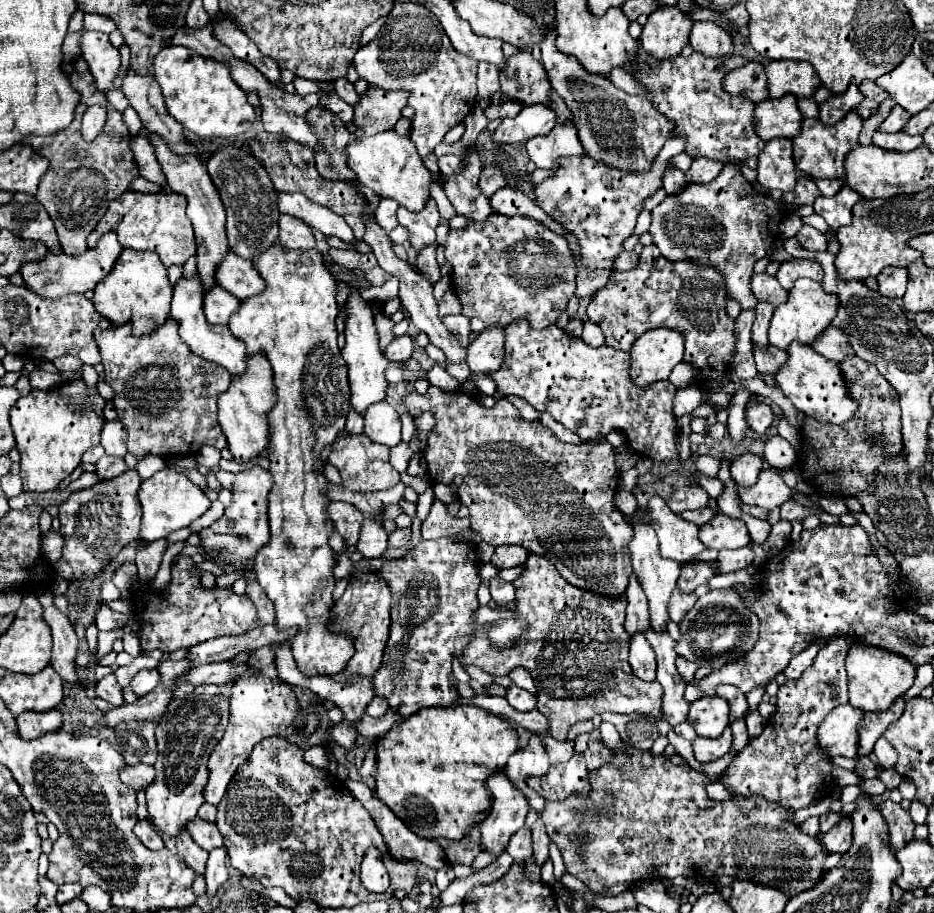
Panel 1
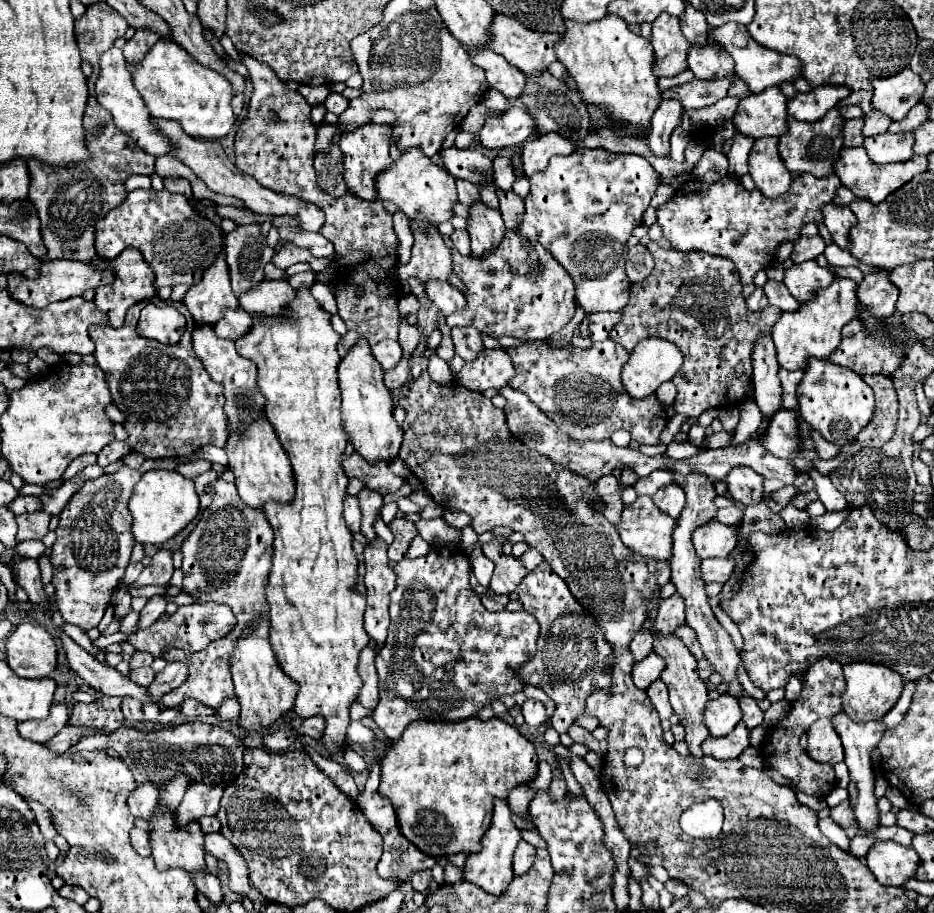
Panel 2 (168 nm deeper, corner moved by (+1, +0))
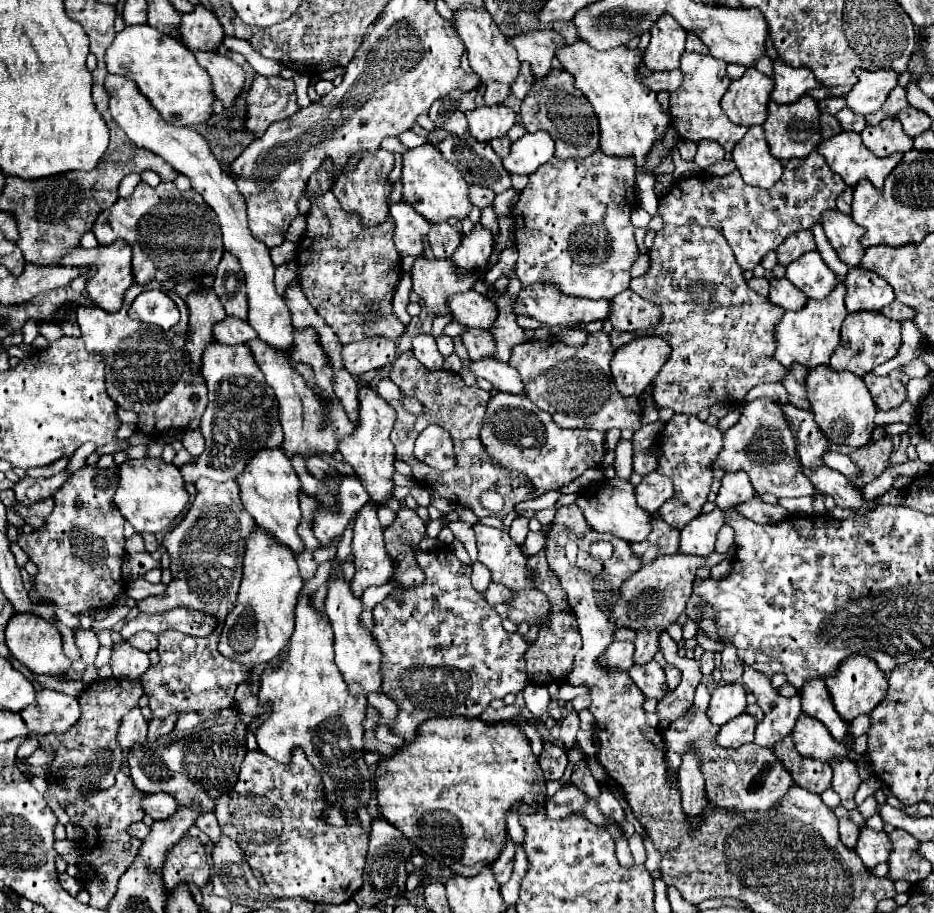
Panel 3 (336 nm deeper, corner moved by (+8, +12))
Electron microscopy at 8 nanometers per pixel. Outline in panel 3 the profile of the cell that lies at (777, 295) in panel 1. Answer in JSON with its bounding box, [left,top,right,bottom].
[769,279,807,311]

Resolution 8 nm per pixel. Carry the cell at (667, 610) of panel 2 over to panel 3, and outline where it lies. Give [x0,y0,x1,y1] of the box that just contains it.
[635,627,659,663]

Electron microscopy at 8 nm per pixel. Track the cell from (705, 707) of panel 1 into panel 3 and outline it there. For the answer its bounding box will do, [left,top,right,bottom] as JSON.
[707,683,747,725]

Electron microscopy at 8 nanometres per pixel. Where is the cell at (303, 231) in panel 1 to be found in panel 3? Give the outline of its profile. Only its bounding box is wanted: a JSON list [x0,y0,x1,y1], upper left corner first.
[271,241,297,265]

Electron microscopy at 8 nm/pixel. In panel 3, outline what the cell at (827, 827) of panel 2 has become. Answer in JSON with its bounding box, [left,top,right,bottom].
[839,817,859,849]

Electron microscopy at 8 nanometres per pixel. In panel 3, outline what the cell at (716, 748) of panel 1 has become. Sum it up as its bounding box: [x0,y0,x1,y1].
[715,713,755,749]

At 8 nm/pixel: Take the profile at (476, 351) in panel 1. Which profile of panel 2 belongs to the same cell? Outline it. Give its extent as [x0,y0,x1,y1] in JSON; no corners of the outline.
[458,351,514,391]

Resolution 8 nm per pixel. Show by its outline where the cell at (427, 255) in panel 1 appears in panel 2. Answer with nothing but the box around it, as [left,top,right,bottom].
[426,281,464,317]

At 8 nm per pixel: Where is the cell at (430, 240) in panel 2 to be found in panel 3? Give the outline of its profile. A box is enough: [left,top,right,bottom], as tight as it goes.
[411,257,487,315]

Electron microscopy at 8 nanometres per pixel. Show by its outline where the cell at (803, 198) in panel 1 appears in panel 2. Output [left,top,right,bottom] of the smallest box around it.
[658,173,840,285]

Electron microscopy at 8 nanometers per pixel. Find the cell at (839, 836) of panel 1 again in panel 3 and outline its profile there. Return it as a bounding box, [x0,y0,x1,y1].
[829,757,861,811]

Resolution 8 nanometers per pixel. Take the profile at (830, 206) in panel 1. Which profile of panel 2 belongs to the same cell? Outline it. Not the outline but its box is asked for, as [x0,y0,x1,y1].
[822,205,856,249]

